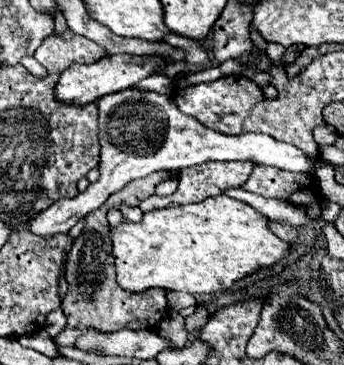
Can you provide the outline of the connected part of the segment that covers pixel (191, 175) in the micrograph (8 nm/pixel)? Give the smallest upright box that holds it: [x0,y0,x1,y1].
[138,161,252,213]

